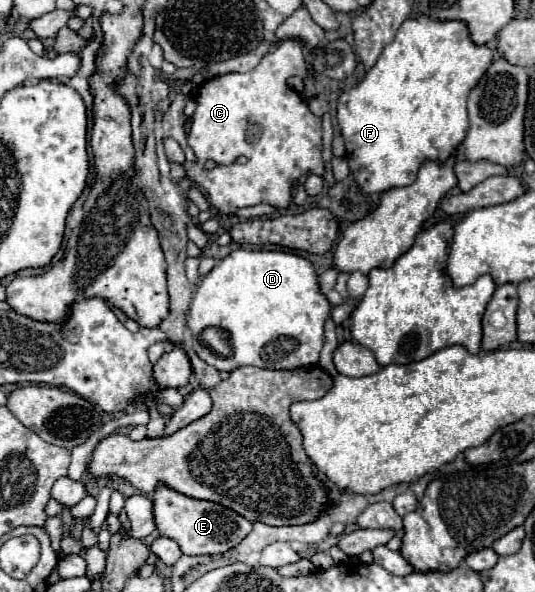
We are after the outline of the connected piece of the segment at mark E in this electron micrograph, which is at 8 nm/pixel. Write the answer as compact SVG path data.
M157 489L153 493L153 513L157 521L157 529L163 537L171 537L181 545L181 551L185 555L217 555L227 553L235 545L239 545L253 529L253 523L241 517L239 513L233 513L231 509L225 509L223 505L211 503L211 501L193 501L191 497L181 497L181 493L173 493L173 489Z

